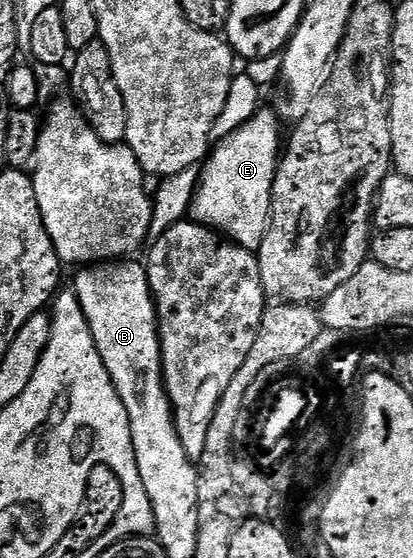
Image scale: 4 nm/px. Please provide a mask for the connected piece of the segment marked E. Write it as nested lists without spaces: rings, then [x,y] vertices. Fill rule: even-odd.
[[[259,109],[246,124],[240,125],[230,135],[217,140],[215,147],[218,148],[215,151],[213,148],[209,152],[208,158],[201,168],[202,175],[200,171],[200,178],[197,180],[193,200],[189,206],[189,214],[192,216],[193,222],[201,223],[202,226],[217,231],[231,243],[239,243],[244,249],[257,252],[270,224],[270,198],[274,178],[278,172],[280,143],[278,147],[277,113]]]

